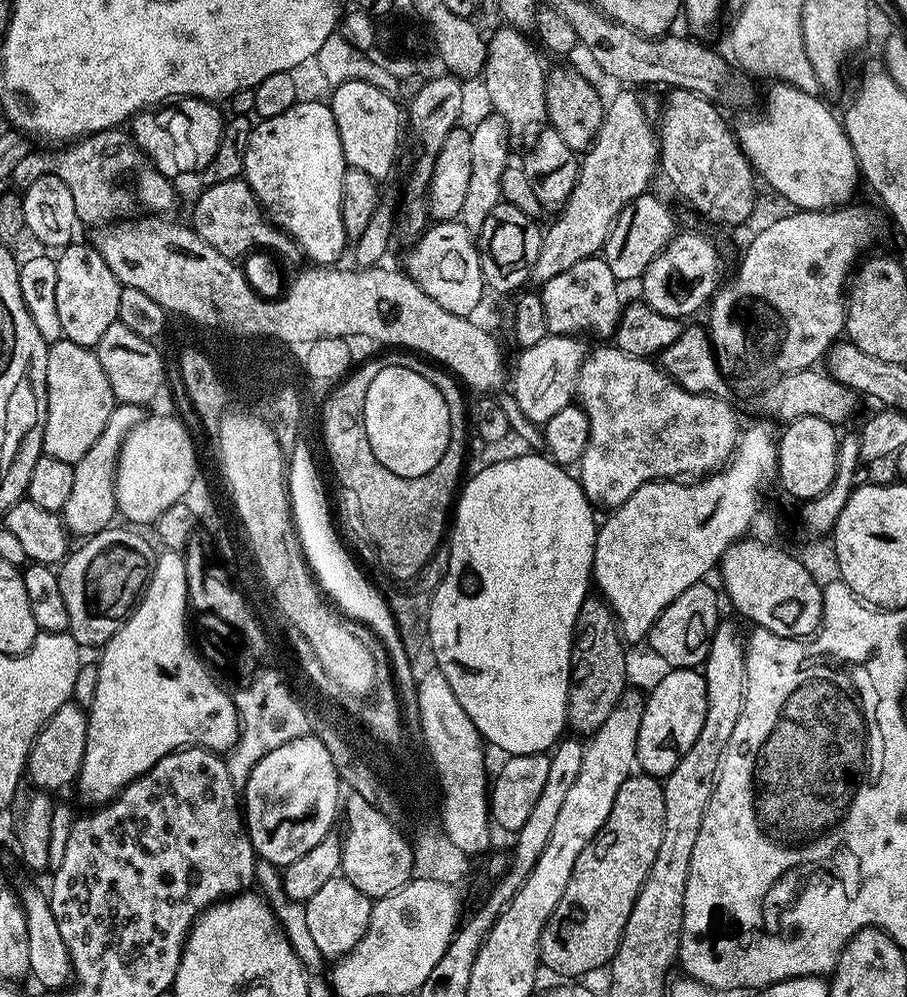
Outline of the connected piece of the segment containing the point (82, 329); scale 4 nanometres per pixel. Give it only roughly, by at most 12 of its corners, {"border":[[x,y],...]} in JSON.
{"border":[[91,243],[57,255],[62,337],[95,349],[122,286]]}

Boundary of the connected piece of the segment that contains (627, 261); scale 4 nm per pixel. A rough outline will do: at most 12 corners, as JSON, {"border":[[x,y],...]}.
{"border":[[651,191],[620,211],[602,249],[618,282],[639,281],[677,235]]}

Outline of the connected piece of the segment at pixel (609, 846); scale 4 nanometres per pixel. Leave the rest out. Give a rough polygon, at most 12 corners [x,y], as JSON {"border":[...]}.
{"border":[[633,774],[578,854],[540,962],[611,961],[662,842],[666,798]]}

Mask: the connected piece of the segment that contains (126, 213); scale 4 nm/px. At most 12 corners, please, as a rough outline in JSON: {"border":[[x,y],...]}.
{"border":[[119,127],[61,152],[33,150],[12,172],[66,182],[81,225],[107,226],[139,204],[168,214],[176,188]]}

